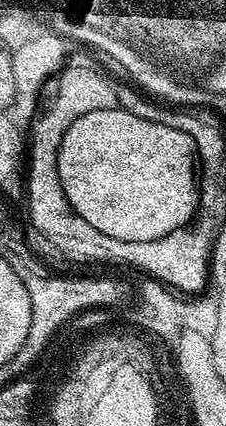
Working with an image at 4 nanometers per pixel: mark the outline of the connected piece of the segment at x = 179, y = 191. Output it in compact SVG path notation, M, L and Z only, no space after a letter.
M122 108L91 110L83 118L75 118L63 134L63 142L55 155L55 180L67 202L83 222L91 222L95 230L123 242L155 242L171 230L186 227L197 211L199 180L195 175L193 140L183 130L147 122Z

